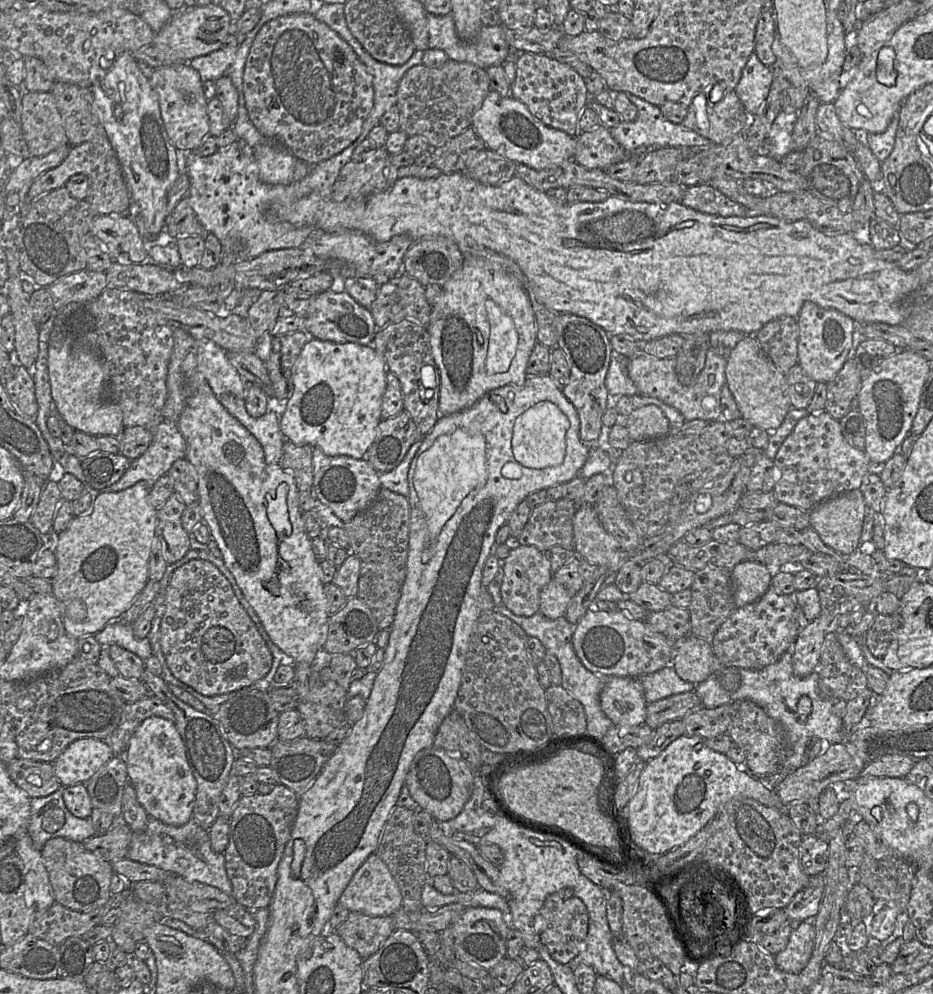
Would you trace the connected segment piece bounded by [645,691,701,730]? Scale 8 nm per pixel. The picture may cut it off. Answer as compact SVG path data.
M694 691L672 695L647 705L645 723L655 730L665 722L682 719L700 706Z

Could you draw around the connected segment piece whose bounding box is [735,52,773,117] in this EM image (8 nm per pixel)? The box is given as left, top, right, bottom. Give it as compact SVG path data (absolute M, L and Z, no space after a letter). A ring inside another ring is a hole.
M753 52L745 67L735 92L749 117L754 116L769 94L773 82L771 68L764 65Z

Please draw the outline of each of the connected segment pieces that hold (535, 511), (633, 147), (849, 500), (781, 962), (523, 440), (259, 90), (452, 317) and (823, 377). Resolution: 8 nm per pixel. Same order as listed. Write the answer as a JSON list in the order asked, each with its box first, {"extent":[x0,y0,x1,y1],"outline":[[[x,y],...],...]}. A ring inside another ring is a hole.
[{"extent":[511,497,577,553],"outline":[[[564,497],[559,500],[547,500],[532,509],[522,532],[515,540],[511,540],[511,544],[535,546],[542,553],[553,546],[573,549],[573,519],[576,509],[577,502]]]},{"extent":[610,93,712,153],"outline":[[[626,93],[628,99],[638,111],[637,117],[632,122],[621,121],[615,128],[610,129],[613,138],[624,148],[627,153],[638,150],[652,150],[653,148],[677,147],[681,149],[700,149],[712,143],[685,127],[682,124],[674,124],[668,121],[661,113],[659,107],[641,99],[640,97]]]},{"extent":[810,489,866,554],"outline":[[[860,489],[845,492],[810,510],[810,527],[836,552],[851,554],[860,545],[866,508]]]},{"extent":[775,921,815,975],"outline":[[[811,921],[794,924],[786,948],[775,955],[776,966],[784,972],[798,975],[811,957],[814,938],[815,928]]]},{"extent":[512,401,569,468],"outline":[[[541,401],[519,415],[514,424],[512,452],[521,466],[546,468],[561,464],[566,453],[566,432],[569,420],[550,401]]]},{"extent":[243,13,374,165],"outline":[[[310,13],[280,16],[260,29],[246,60],[243,91],[248,116],[257,130],[310,165],[339,154],[355,142],[374,101],[372,76],[365,65],[345,40]]]},{"extent":[427,262,537,415],"outline":[[[463,262],[462,267],[454,273],[442,286],[442,294],[432,307],[430,322],[427,326],[431,355],[440,372],[441,389],[439,394],[439,415],[449,415],[474,405],[486,393],[506,385],[522,387],[528,377],[526,373],[529,357],[537,344],[537,325],[531,302],[519,281],[503,270],[494,270],[490,266],[474,266]],[[493,301],[515,324],[518,332],[518,345],[515,356],[507,372],[489,374],[485,361],[490,335],[490,325],[487,317],[486,302]],[[478,335],[482,335],[486,342],[480,344]]]},{"extent":[796,301,858,384],"outline":[[[811,301],[803,304],[796,321],[799,327],[798,365],[809,378],[826,384],[853,354],[853,333],[858,324],[836,309],[822,308]]]}]

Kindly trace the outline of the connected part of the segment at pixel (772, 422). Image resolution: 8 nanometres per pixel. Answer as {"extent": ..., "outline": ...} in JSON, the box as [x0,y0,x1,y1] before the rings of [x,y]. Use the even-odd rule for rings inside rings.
{"extent":[725,335,792,433],"outline":[[[746,335],[732,349],[725,369],[726,385],[744,420],[754,427],[774,433],[792,408],[786,376],[763,352],[753,335]]]}

